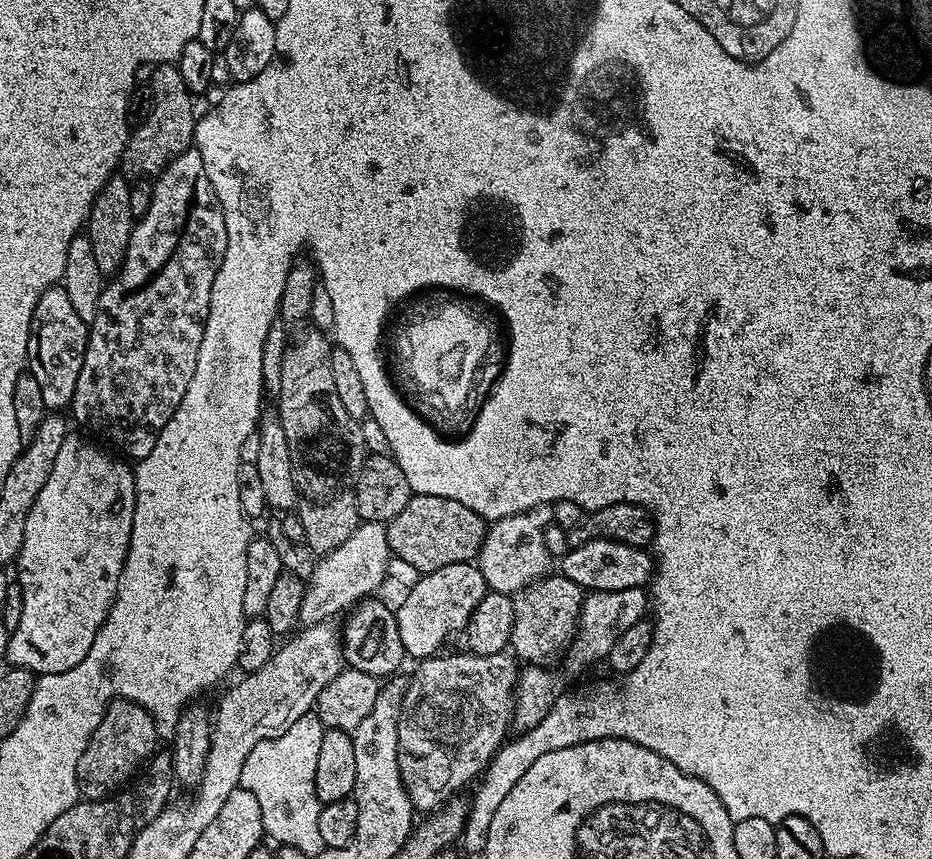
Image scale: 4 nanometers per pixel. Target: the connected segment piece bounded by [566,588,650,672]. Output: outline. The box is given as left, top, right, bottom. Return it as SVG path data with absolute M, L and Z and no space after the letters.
M644 588L587 593L580 607L578 631L566 649L569 670L580 672L583 668L590 667L595 660L603 661L610 654L610 646L614 646L614 642L618 642L618 637L625 630L630 630L630 626L645 619L649 608L650 596Z

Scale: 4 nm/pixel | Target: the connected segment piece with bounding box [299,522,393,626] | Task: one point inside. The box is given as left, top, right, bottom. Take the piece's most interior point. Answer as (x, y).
(342, 578)

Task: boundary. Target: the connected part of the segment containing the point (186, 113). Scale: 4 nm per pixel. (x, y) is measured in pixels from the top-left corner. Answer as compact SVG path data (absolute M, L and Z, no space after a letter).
M175 63L157 64L152 72L152 105L140 125L131 129L128 144L118 161L118 168L129 181L144 177L155 178L178 154L193 147L198 112L192 105L194 93L182 82L182 74Z

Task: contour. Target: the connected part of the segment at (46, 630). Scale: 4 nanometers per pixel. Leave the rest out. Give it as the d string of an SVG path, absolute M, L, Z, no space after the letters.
M70 434L62 442L62 450L58 450L58 458L54 458L54 470L50 470L46 486L38 490L38 498L34 498L34 506L30 506L22 550L14 561L14 568L20 571L22 618L18 618L18 626L11 629L6 659L11 667L24 668L37 677L62 674L78 666L78 662L90 654L90 646L94 646L94 638L116 600L124 561L128 559L136 505L136 477L123 459L107 456L91 444L91 439L88 440Z

